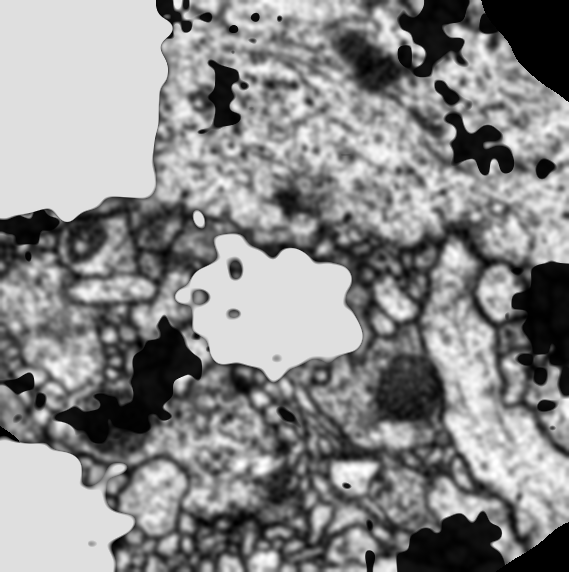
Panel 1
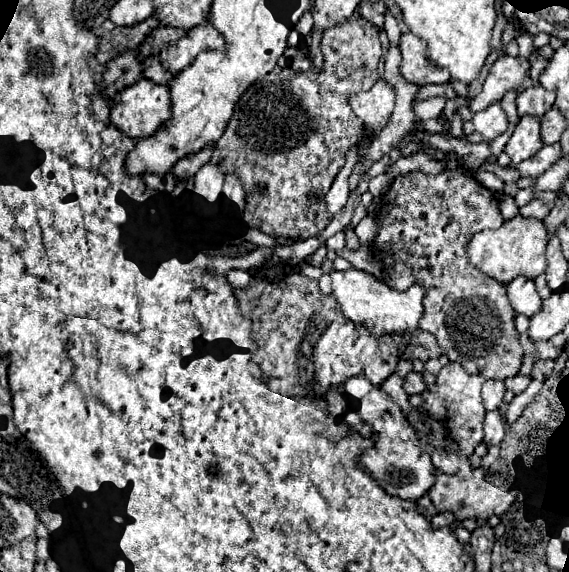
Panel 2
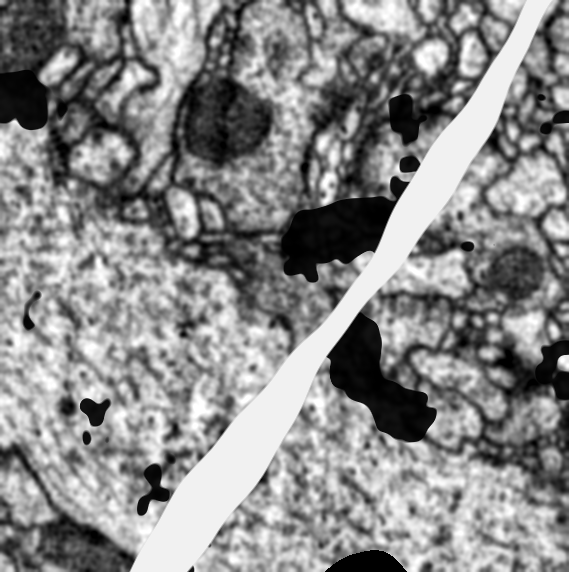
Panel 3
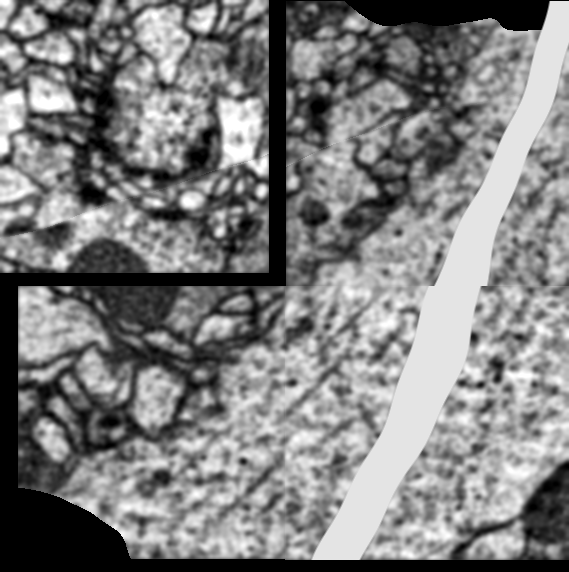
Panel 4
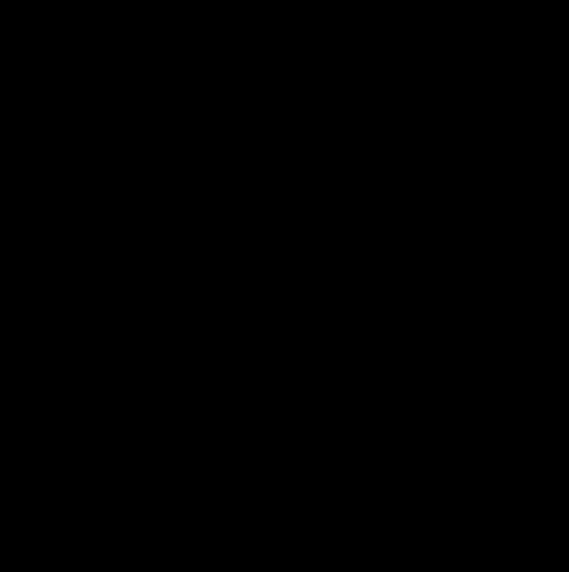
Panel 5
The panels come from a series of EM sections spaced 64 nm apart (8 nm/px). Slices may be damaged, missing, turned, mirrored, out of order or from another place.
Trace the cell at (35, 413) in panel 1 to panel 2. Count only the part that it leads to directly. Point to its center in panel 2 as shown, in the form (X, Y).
(517, 385)

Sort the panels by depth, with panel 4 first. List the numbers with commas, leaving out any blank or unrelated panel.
4, 3, 2, 1

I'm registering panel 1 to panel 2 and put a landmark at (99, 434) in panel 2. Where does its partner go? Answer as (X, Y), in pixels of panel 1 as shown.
(303, 36)

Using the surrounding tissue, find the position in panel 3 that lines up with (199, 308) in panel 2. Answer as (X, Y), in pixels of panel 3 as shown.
(213, 321)

